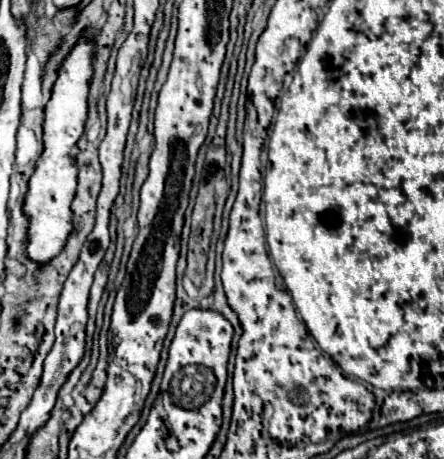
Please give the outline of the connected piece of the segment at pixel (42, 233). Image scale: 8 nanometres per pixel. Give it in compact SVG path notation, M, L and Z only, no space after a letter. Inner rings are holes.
M88 26L80 32L74 48L62 60L58 68L58 78L52 86L52 96L44 108L44 150L36 160L34 174L28 180L28 192L24 198L24 216L28 218L26 228L26 258L38 266L46 266L56 258L72 232L72 200L78 186L78 166L72 154L72 148L80 140L88 116L88 92L94 76L94 58L96 58L96 28Z

